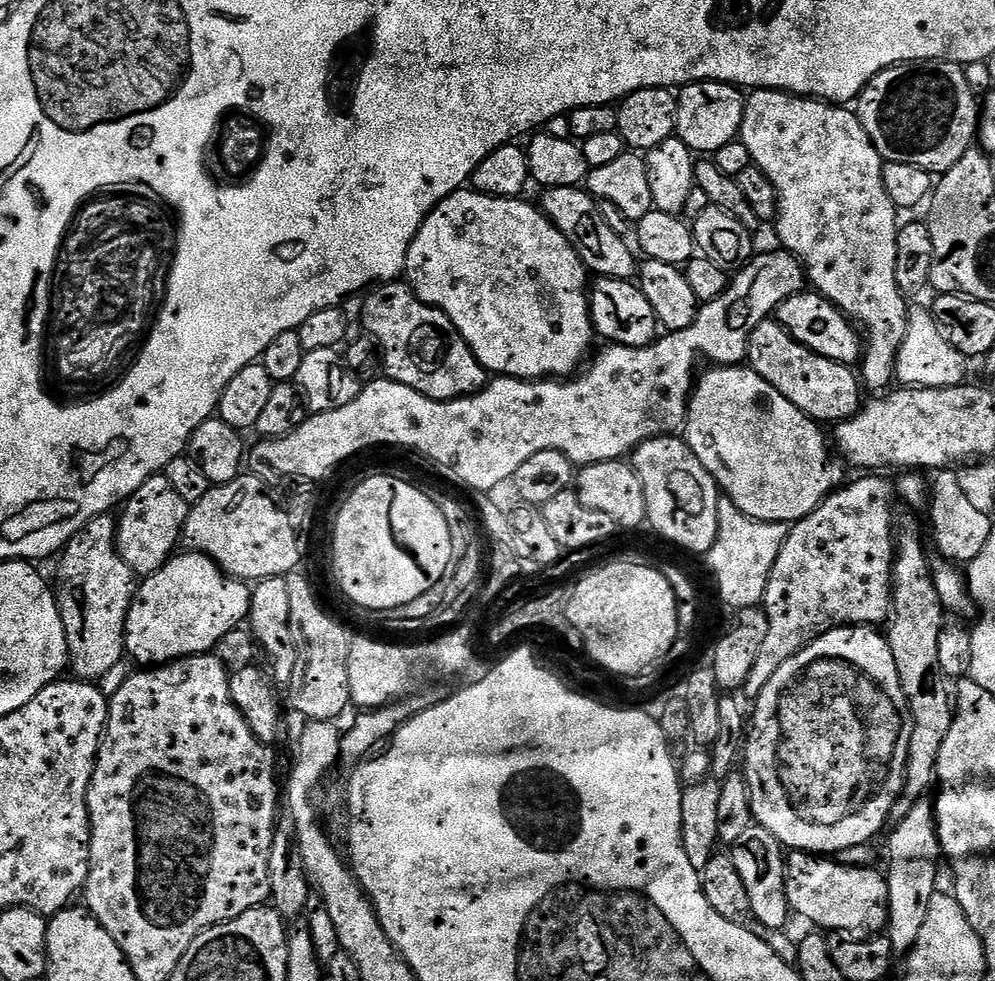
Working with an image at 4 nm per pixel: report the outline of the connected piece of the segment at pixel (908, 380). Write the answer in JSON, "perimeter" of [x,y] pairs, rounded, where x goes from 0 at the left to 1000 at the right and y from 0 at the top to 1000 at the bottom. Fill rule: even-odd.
{"perimeter":[[[918,311],[913,318],[911,345],[901,362],[902,388],[908,394],[960,396],[972,388],[973,371],[974,366],[947,345],[936,317],[930,311]]]}

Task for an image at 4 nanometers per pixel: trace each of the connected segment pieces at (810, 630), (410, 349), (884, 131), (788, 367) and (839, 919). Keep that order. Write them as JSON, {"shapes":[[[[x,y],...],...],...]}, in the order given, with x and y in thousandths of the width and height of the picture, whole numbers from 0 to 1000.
{"shapes":[[[[868,483],[865,489],[849,492],[847,495],[835,502],[828,511],[817,520],[810,528],[801,530],[792,540],[792,547],[782,565],[782,573],[778,573],[778,581],[774,585],[774,593],[770,597],[770,606],[766,613],[766,619],[772,631],[772,641],[770,642],[770,654],[766,654],[766,663],[762,663],[762,671],[758,671],[758,683],[754,683],[752,694],[746,702],[747,708],[753,712],[763,709],[764,705],[782,687],[782,679],[790,675],[798,667],[802,667],[810,660],[815,652],[830,646],[836,640],[846,640],[849,638],[884,638],[891,633],[896,619],[896,572],[898,570],[898,525],[896,526],[896,493],[892,489],[887,489],[884,483]]],[[[391,287],[375,293],[366,304],[366,315],[362,318],[362,326],[366,329],[365,337],[375,343],[382,352],[384,379],[389,386],[404,393],[412,393],[412,398],[420,398],[420,402],[433,408],[460,408],[465,404],[476,404],[479,400],[485,400],[492,381],[482,372],[480,365],[476,365],[464,340],[460,340],[456,328],[452,328],[452,324],[448,324],[444,316],[424,308],[406,287]]],[[[926,61],[886,71],[865,92],[858,113],[888,164],[911,165],[938,177],[955,173],[983,139],[983,99],[971,84],[968,68],[953,61]]],[[[779,325],[767,326],[758,340],[754,340],[751,370],[763,383],[770,385],[770,389],[774,389],[782,402],[798,410],[798,414],[802,414],[802,418],[810,421],[815,428],[853,428],[866,415],[866,391],[861,380],[859,383],[856,380],[859,378],[851,371],[843,371],[834,365],[826,365],[826,361],[818,361],[818,357],[803,351]]],[[[793,867],[790,873],[790,915],[793,927],[800,930],[808,938],[813,938],[816,944],[833,951],[846,950],[859,951],[859,946],[876,946],[872,948],[884,948],[891,943],[892,937],[892,898],[884,893],[876,885],[851,885],[848,881],[839,881],[839,876],[825,875],[815,869]]]]}

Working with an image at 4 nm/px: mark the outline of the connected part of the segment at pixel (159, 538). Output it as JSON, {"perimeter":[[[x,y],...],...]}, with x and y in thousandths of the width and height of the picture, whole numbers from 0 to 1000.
{"perimeter":[[[164,483],[147,487],[147,491],[143,491],[143,495],[139,495],[139,499],[135,499],[135,504],[125,511],[119,522],[117,560],[123,573],[127,573],[127,577],[131,577],[131,581],[137,584],[138,588],[154,587],[167,572],[173,570],[178,562],[177,554],[179,556],[182,554],[190,521],[191,515],[183,512],[182,506],[175,499],[175,495],[171,495],[171,487],[167,487]]]}

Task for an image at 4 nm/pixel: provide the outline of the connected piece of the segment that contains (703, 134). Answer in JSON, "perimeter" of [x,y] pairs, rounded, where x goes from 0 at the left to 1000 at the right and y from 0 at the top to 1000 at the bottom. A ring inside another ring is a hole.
{"perimeter":[[[703,82],[682,91],[679,139],[699,157],[719,157],[730,145],[741,142],[746,128],[749,95],[738,86],[721,82]]]}

